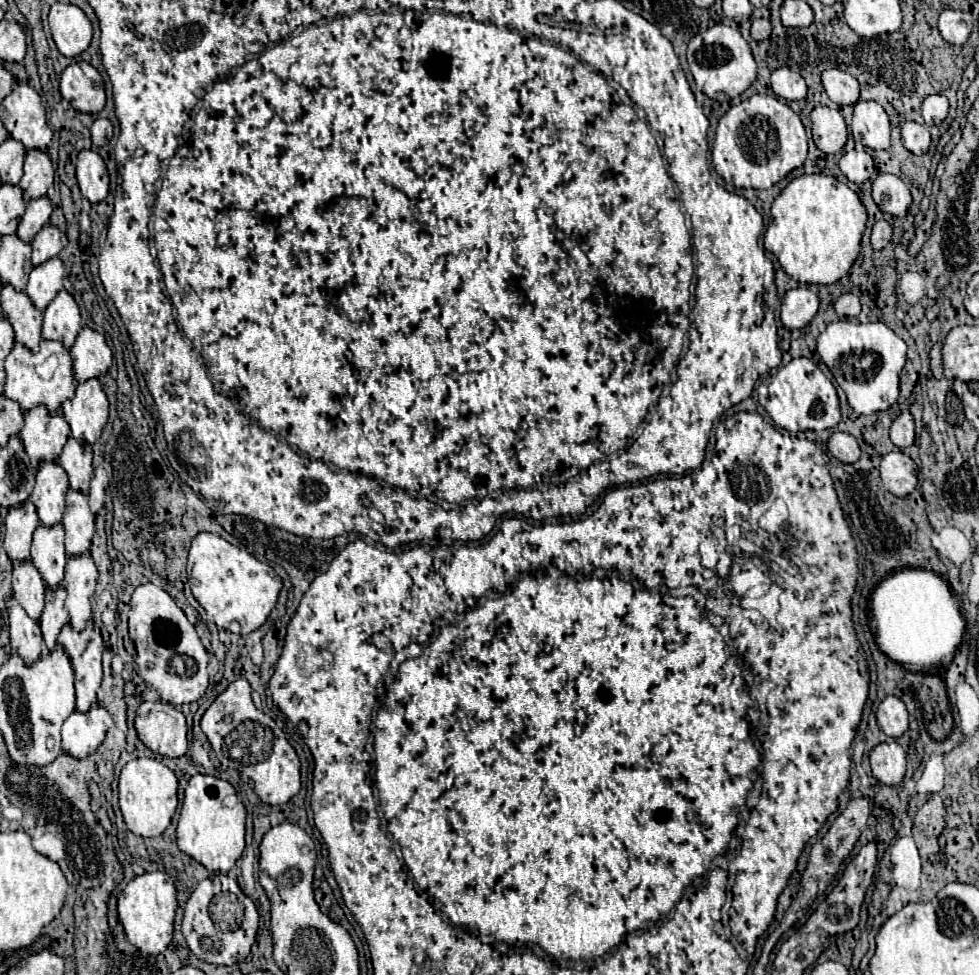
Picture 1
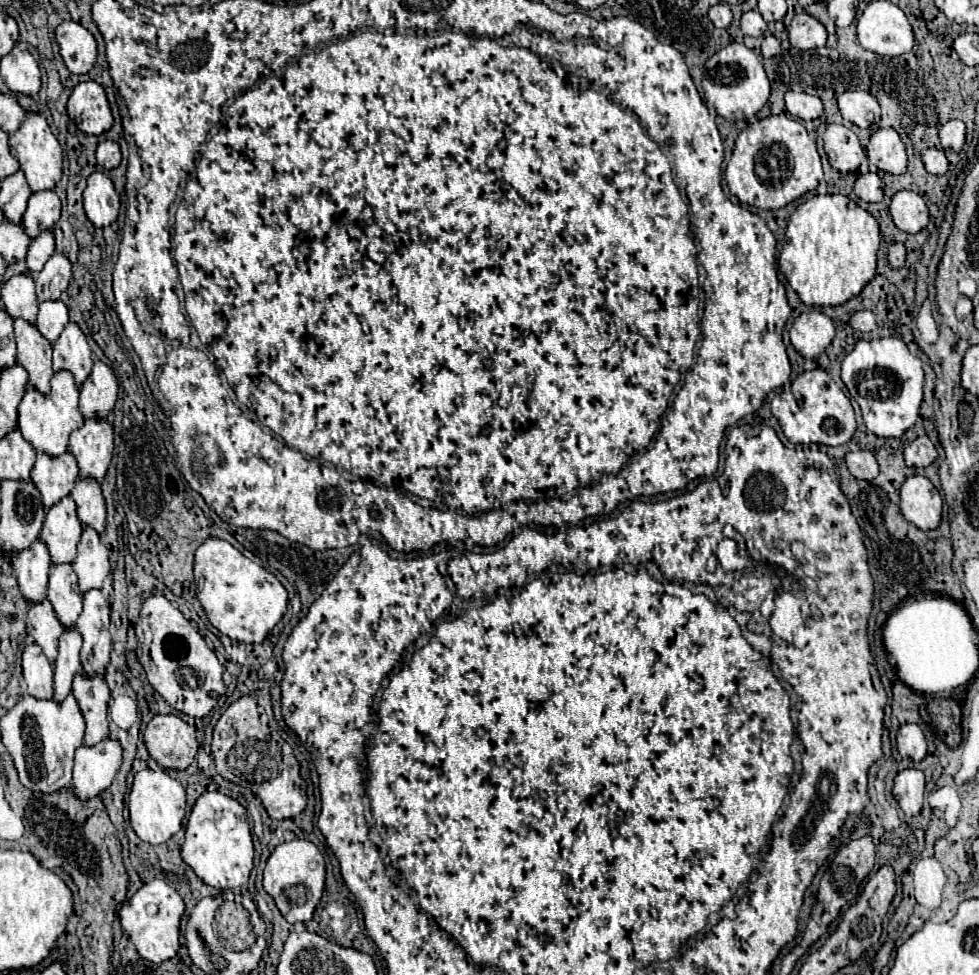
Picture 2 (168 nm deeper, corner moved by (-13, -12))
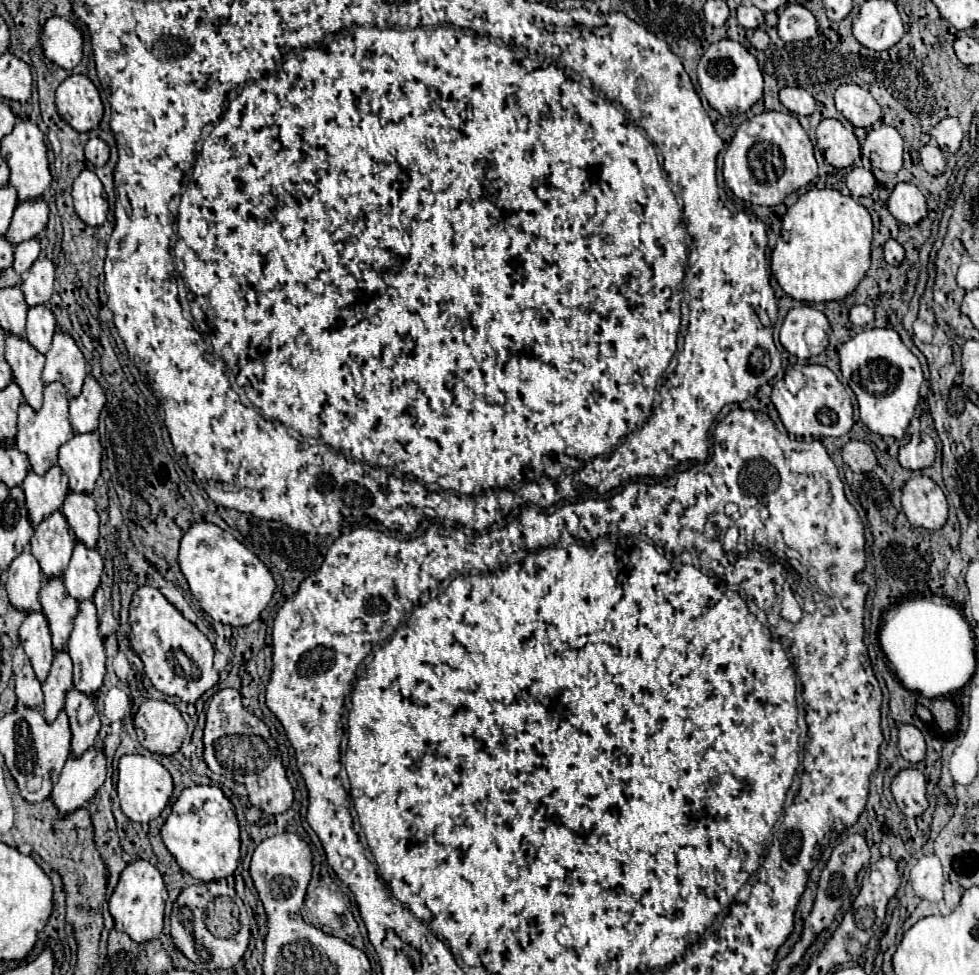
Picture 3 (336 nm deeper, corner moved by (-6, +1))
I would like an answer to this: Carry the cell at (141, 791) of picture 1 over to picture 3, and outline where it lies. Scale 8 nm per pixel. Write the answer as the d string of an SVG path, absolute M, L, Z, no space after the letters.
M123 755L119 759L119 779L117 779L117 795L121 801L123 813L137 823L147 823L157 819L165 809L173 791L173 781L169 771L147 755Z

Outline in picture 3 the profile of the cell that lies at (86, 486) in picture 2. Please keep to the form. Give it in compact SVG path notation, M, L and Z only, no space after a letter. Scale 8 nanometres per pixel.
M67 493L63 503L63 515L75 533L75 539L87 549L95 549L99 539L99 515L95 513L95 501L85 493Z

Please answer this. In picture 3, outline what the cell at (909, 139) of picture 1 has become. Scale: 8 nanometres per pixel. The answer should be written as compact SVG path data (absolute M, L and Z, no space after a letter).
M929 143L921 149L921 163L929 175L941 175L945 173L945 167L947 167L945 157L935 143Z

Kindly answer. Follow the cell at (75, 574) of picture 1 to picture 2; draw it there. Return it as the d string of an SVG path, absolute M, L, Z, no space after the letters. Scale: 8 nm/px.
M92 588L84 592L84 610L76 622L76 628L84 638L80 658L86 674L104 670L110 660L112 638L108 632L108 624L110 624L110 602L102 594L102 590Z

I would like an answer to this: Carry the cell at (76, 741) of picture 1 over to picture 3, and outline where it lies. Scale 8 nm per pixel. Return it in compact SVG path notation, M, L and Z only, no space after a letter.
M89 749L79 759L69 759L51 791L51 801L61 817L85 807L105 781L105 755L101 749Z

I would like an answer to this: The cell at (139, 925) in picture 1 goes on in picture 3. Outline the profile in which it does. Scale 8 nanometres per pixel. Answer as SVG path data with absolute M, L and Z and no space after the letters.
M145 859L131 861L119 877L119 883L109 899L109 911L115 923L137 943L145 943L157 939L163 929L163 909L167 901L167 889L161 873Z

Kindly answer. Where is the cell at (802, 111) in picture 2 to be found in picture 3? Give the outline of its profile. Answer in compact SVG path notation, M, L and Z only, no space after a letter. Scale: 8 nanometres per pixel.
M785 87L779 91L779 101L783 107L787 107L791 113L809 117L815 111L815 99L801 87Z

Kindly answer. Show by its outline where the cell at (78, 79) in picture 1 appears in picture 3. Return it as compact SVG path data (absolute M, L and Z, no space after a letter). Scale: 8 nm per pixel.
M71 75L57 87L55 107L61 119L79 133L95 129L103 117L99 91L85 75Z

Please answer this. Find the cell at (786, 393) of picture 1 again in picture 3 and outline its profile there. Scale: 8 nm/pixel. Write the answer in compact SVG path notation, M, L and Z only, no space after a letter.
M795 365L803 373L805 387L797 393L791 393L785 379L777 381L773 385L773 405L779 411L779 417L785 425L785 429L791 435L799 437L843 437L853 427L853 405L845 391L845 387L839 383L835 373L829 367L823 365Z

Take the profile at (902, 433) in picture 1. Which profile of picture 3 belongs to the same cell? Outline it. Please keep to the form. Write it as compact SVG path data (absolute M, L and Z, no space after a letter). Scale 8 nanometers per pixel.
M925 433L913 435L911 441L899 449L899 463L905 469L921 471L921 469L933 465L935 449L937 449L935 441L929 435L925 435Z

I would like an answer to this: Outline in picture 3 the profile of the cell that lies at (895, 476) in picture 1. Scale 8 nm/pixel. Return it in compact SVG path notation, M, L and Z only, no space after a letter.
M923 475L913 477L905 483L901 505L911 525L923 527L927 531L941 529L949 517L945 493L937 483Z

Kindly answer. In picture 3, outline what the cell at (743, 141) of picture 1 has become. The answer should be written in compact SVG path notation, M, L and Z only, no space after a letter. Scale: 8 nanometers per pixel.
M769 111L755 115L737 129L725 153L723 177L735 197L751 201L753 205L775 207L783 203L787 195L809 185L817 177L817 161L809 135L791 113Z

